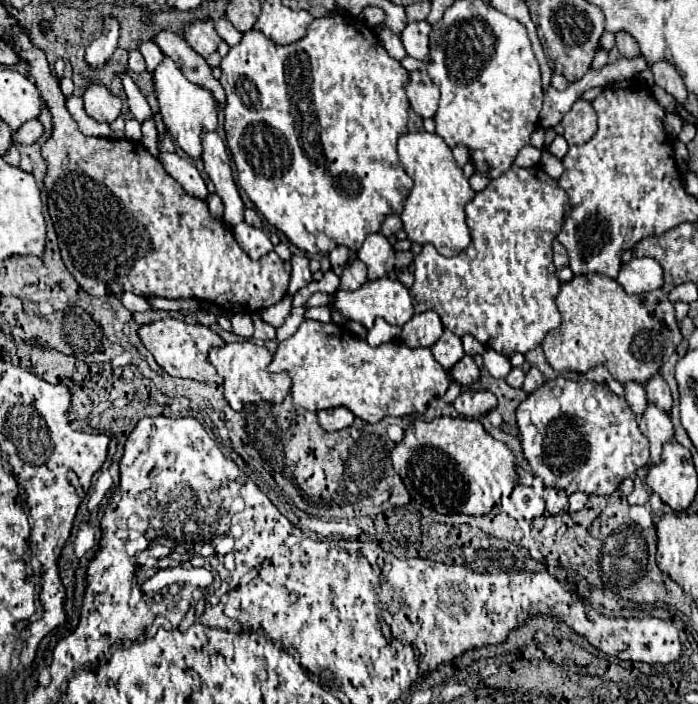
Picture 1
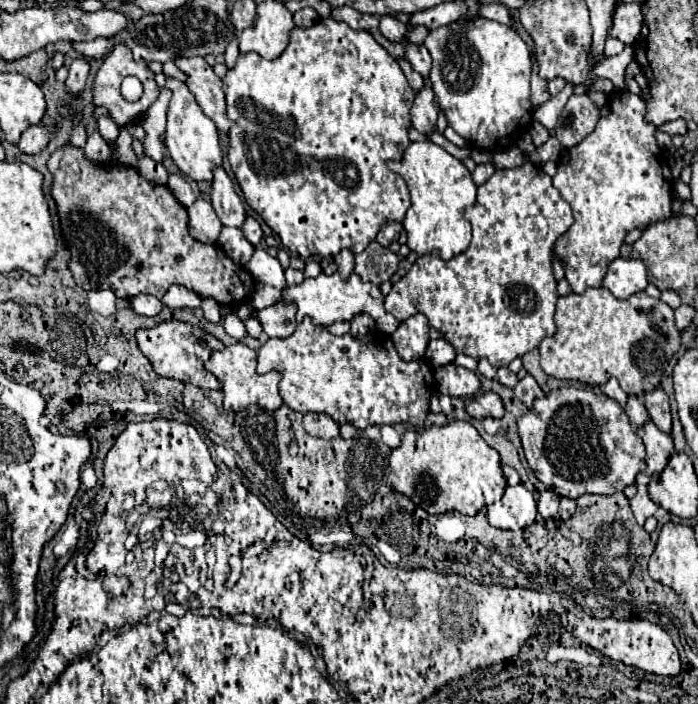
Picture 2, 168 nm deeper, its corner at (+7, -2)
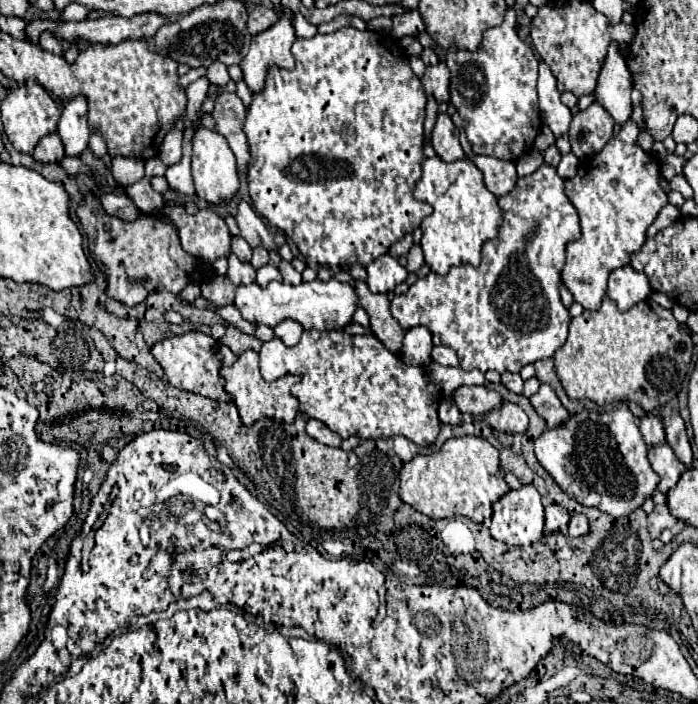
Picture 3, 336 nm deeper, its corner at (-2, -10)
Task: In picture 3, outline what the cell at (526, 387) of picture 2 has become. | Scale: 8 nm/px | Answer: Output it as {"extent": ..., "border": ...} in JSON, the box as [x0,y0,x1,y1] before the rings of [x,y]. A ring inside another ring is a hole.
{"extent":[529,384,569,428],"border":[[[541,384],[539,392],[533,394],[529,400],[531,400],[535,412],[547,422],[549,428],[553,428],[553,426],[561,424],[565,418],[569,418],[569,412],[559,402],[559,398],[555,396],[555,392],[549,384]]]}

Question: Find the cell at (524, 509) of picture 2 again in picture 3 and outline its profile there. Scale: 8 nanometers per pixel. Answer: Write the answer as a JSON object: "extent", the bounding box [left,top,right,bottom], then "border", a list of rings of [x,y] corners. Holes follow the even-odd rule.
{"extent":[491,486,543,546],"border":[[[533,486],[509,490],[493,504],[491,536],[511,546],[527,546],[543,536],[541,494]]]}

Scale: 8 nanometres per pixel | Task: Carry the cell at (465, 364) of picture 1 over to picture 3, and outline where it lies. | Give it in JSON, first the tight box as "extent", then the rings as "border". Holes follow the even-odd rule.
{"extent":[453,386,503,414],"border":[[[459,386],[453,392],[453,402],[461,412],[467,414],[487,414],[501,406],[503,398],[499,392],[489,390],[485,386]]]}

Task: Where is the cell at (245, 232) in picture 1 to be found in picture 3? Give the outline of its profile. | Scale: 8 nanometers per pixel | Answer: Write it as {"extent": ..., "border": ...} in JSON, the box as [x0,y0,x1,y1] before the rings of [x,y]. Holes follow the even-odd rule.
{"extent":[231,236,251,262],"border":[[[241,236],[231,238],[231,252],[233,252],[241,262],[249,262],[249,260],[251,260],[251,246],[249,246]]]}

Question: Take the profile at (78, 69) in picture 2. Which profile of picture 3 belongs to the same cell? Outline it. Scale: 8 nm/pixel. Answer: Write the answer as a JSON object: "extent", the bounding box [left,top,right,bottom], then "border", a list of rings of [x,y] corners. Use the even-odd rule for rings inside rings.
{"extent":[57,94,89,156],"border":[[[83,94],[71,98],[65,104],[57,134],[61,134],[67,156],[79,156],[87,148],[89,122],[87,122],[87,98]]]}

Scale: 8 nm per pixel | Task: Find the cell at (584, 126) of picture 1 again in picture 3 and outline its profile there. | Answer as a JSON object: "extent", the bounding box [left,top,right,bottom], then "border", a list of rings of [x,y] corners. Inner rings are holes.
{"extent":[569,102,615,160],"border":[[[593,102],[587,110],[581,110],[573,116],[569,126],[569,142],[571,152],[579,160],[587,160],[601,152],[605,142],[613,136],[615,120],[613,116],[597,102]]]}

